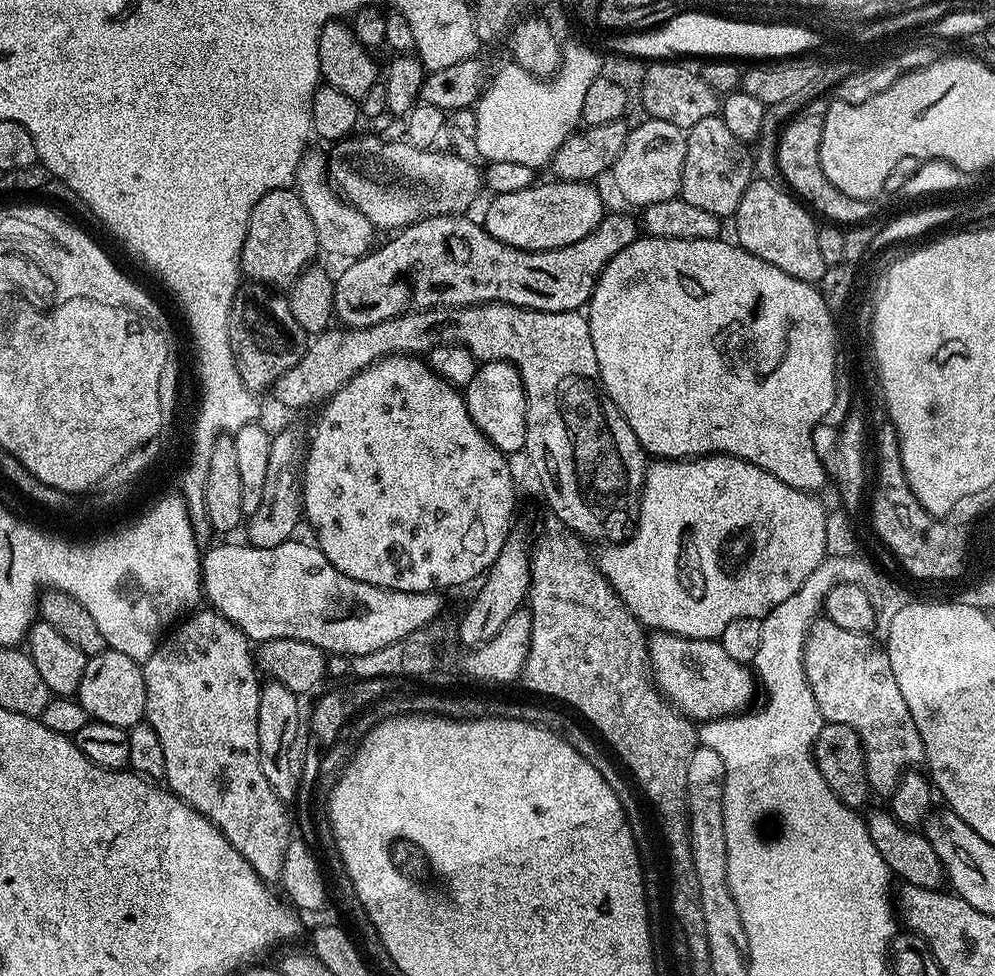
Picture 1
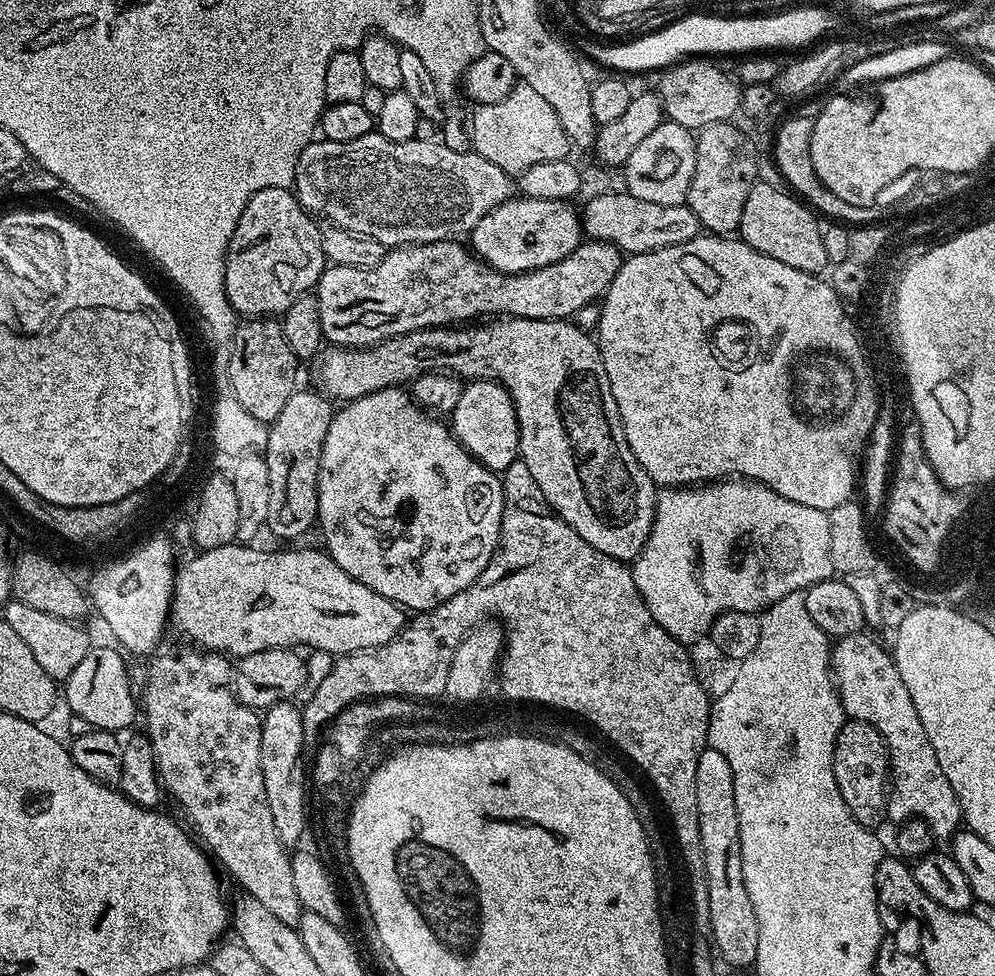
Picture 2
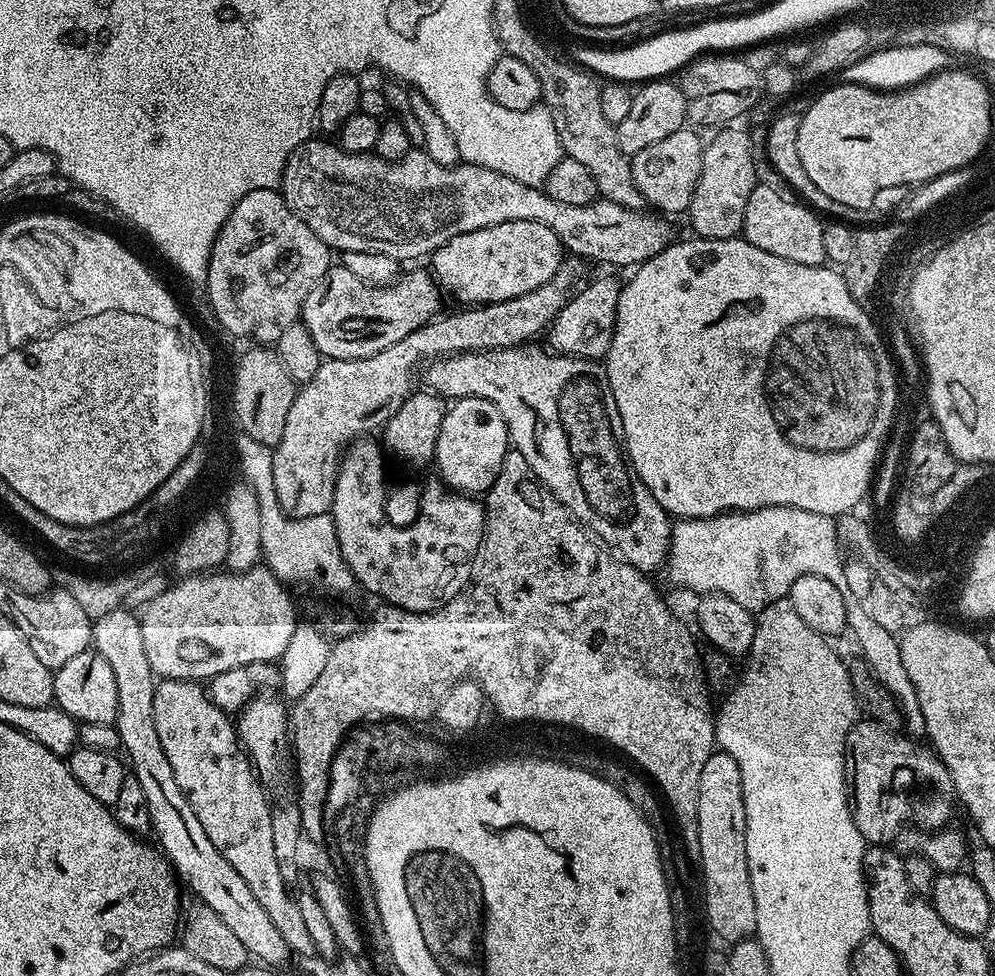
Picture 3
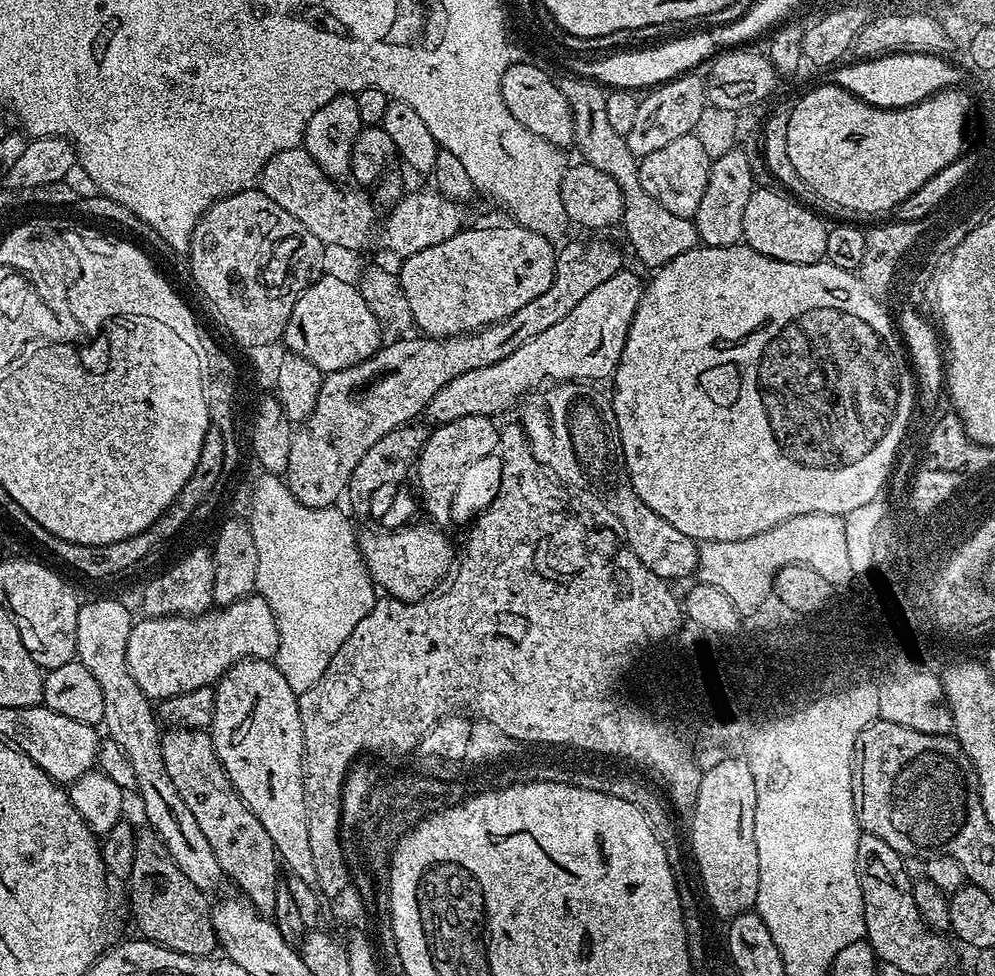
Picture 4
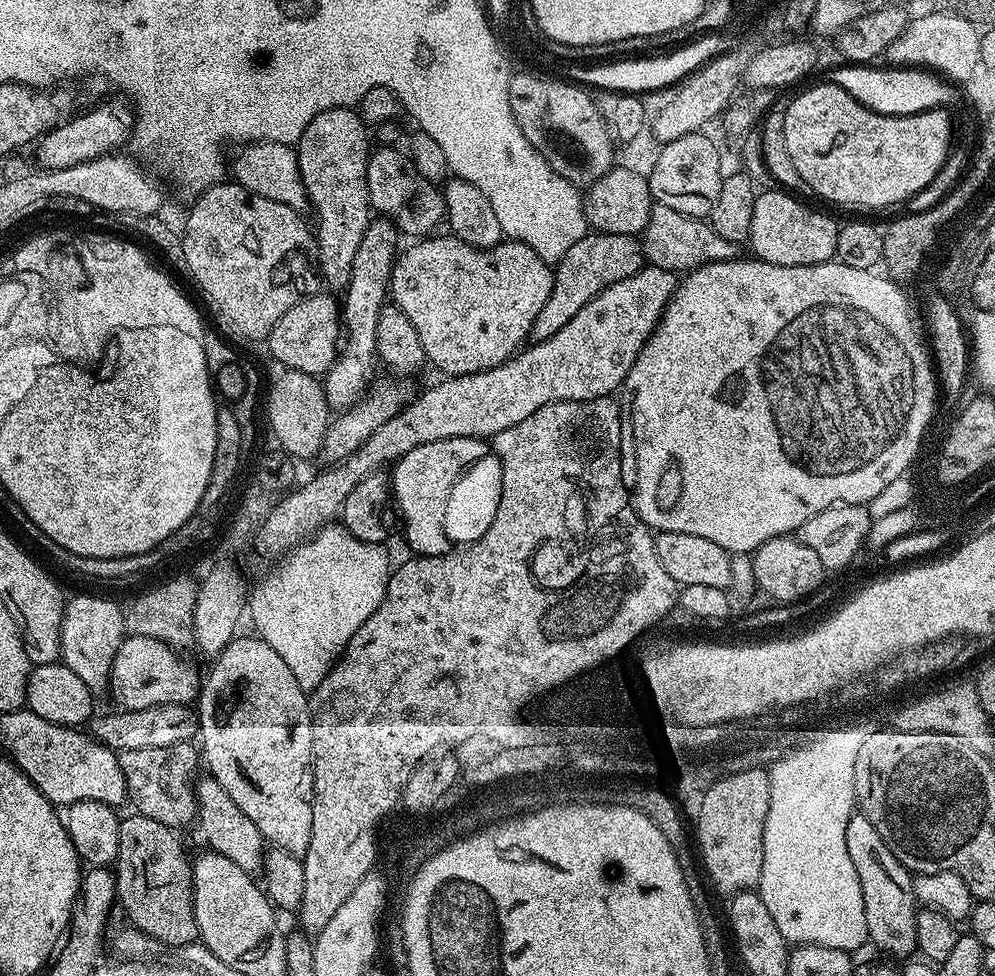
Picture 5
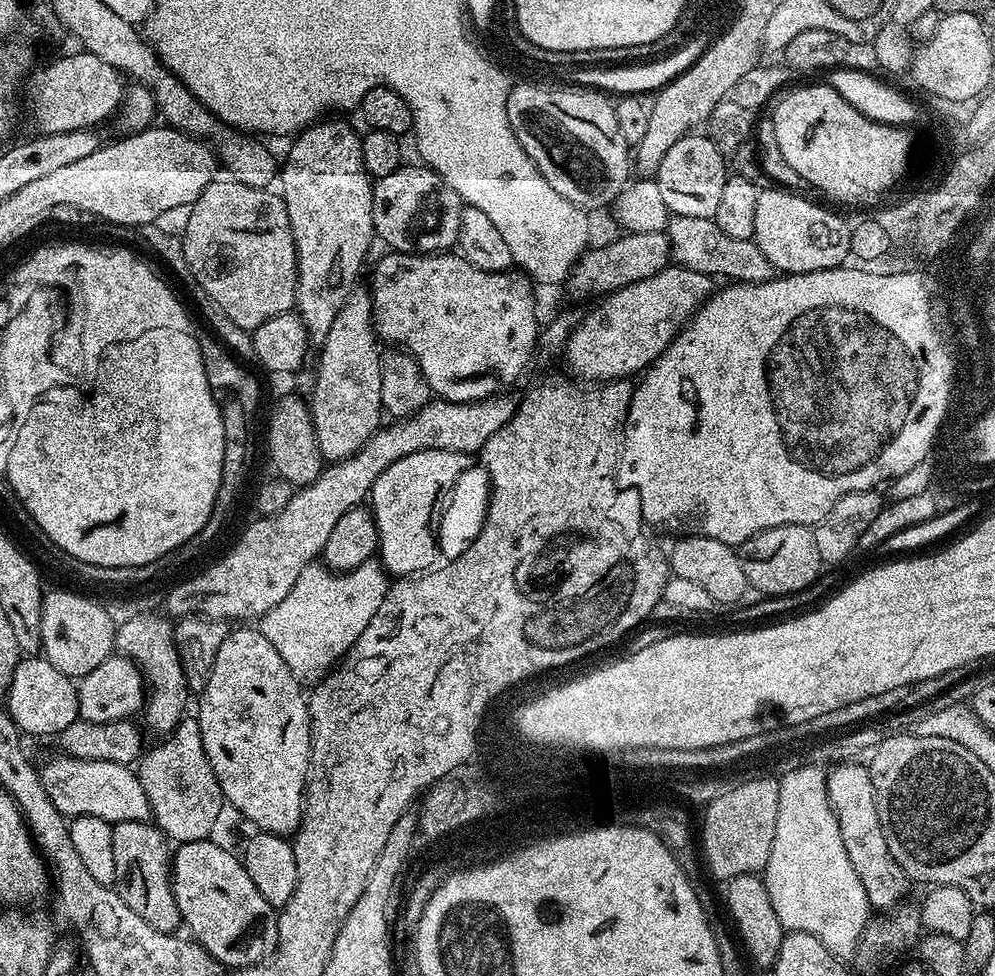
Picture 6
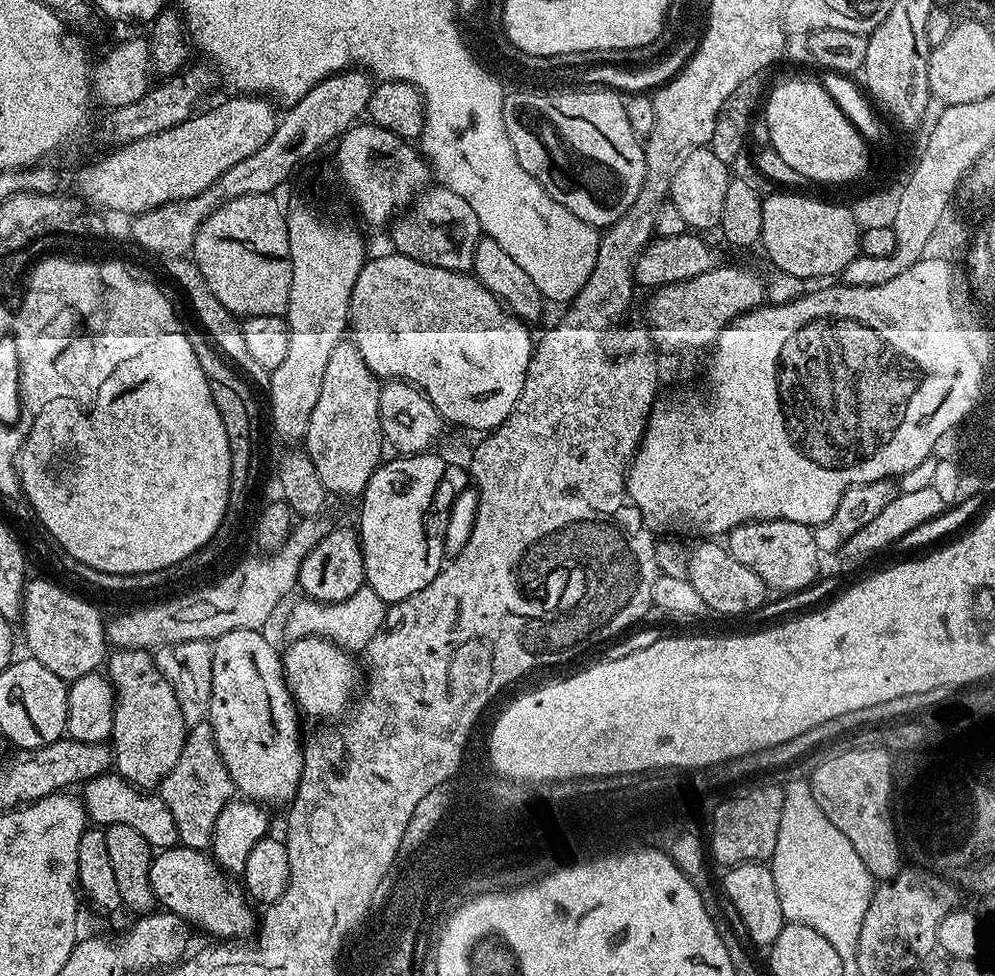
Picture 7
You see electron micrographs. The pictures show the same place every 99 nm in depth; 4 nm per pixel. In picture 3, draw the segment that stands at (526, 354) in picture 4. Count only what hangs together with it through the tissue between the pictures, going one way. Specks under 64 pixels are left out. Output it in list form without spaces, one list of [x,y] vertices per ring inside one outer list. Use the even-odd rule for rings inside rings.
[[[600,276],[597,280],[590,280],[568,299],[566,306],[562,306],[562,310],[547,329],[546,337],[548,336],[549,340],[547,343],[557,353],[599,361],[607,357],[608,347],[612,341],[622,284],[619,279],[616,281],[612,276]]]

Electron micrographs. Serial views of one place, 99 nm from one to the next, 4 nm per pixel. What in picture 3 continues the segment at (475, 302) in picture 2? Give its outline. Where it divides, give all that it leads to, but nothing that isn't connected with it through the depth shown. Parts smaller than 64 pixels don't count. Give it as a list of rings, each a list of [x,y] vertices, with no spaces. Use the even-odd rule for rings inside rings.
[[[343,266],[329,267],[327,274],[306,294],[302,322],[314,338],[321,357],[330,360],[366,358],[402,342],[406,334],[418,330],[441,315],[442,289],[431,271],[408,272],[387,286],[368,284]]]

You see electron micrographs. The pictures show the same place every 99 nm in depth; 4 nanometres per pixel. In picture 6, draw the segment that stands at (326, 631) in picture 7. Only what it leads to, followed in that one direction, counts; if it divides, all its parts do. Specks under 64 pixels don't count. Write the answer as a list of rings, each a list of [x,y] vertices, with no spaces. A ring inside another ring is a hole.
[[[375,559],[347,574],[337,574],[323,563],[313,562],[298,574],[294,590],[290,590],[274,610],[259,617],[258,631],[282,654],[282,662],[290,666],[290,674],[294,674],[301,685],[315,686],[352,649],[362,630],[370,626],[370,618],[378,614],[378,606],[382,606],[386,598],[389,583],[384,565]]]

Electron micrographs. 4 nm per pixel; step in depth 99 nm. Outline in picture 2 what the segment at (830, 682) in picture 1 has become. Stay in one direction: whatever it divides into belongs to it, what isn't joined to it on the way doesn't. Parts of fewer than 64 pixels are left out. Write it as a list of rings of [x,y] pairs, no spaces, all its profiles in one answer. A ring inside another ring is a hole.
[[[864,635],[842,636],[831,645],[830,671],[845,717],[874,726],[888,748],[890,791],[886,796],[886,816],[896,826],[913,818],[927,820],[933,837],[951,837],[952,824],[959,825],[962,820],[954,786],[938,766],[938,754],[934,754],[934,746],[926,738],[922,718],[918,718],[918,710],[910,702],[910,690],[906,690],[906,682],[898,674],[893,653]]]

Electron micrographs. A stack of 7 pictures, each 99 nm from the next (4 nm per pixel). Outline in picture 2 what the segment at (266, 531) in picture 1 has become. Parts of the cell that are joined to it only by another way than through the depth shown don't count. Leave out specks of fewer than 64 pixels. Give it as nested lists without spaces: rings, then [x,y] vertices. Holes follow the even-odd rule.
[[[297,390],[290,398],[286,398],[286,406],[282,406],[282,414],[271,421],[268,429],[268,441],[262,449],[266,466],[270,470],[270,510],[268,511],[267,531],[281,536],[284,542],[296,542],[308,527],[317,523],[318,510],[318,470],[322,442],[326,438],[326,430],[332,421],[334,404],[327,395],[319,391],[303,392]]]

